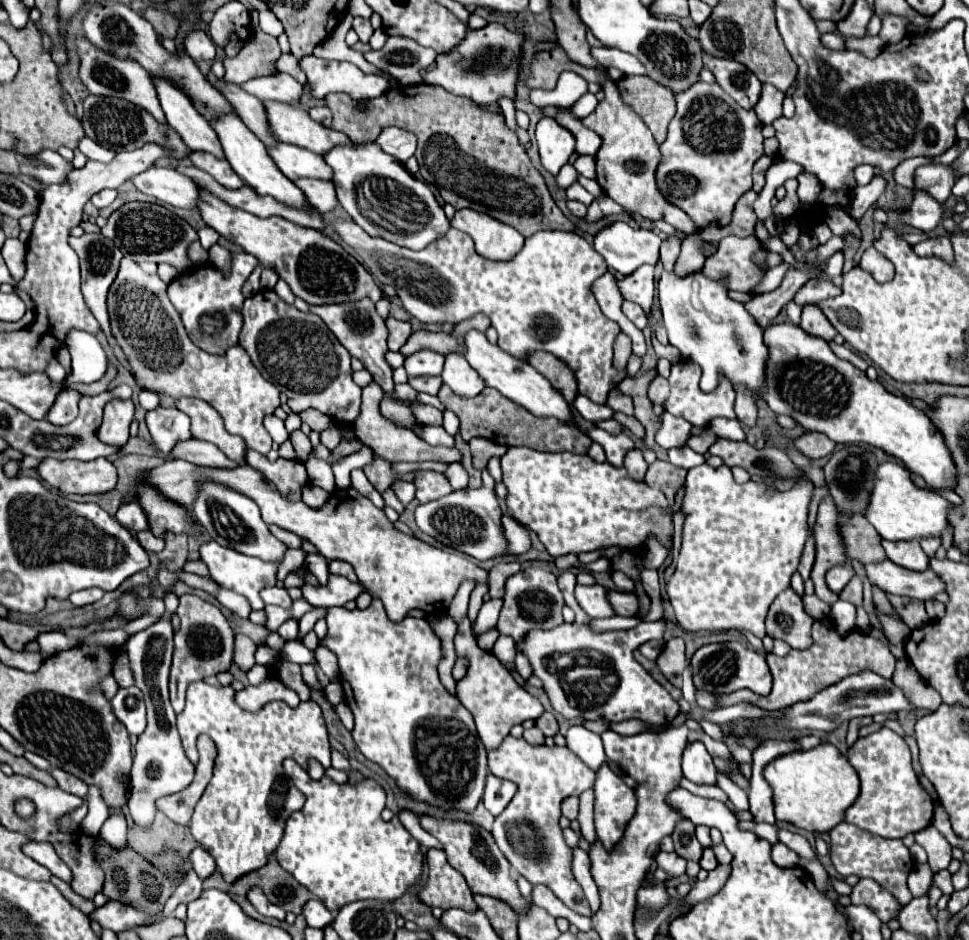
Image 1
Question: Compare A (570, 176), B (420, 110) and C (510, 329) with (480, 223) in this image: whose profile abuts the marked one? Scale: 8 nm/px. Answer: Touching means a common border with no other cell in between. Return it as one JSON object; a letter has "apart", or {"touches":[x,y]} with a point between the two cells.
{"A":"apart","B":{"touches":[495,218]},"C":{"touches":[483,255]}}

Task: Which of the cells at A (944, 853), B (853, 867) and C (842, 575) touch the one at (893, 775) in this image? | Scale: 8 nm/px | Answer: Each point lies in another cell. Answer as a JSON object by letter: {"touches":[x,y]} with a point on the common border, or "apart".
{"A":{"touches":[922,828]},"B":{"touches":[870,833]},"C":"apart"}

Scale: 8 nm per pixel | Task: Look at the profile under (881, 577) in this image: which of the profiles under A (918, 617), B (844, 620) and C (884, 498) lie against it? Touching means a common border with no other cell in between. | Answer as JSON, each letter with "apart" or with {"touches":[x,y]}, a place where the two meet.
{"A":{"touches":[904,595]},"B":"apart","C":"apart"}

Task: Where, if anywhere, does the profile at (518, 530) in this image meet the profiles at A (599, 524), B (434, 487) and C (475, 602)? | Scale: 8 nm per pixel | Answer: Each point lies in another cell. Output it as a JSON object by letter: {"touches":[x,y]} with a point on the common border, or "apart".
{"A":{"touches":[520,521]},"B":"apart","C":"apart"}

